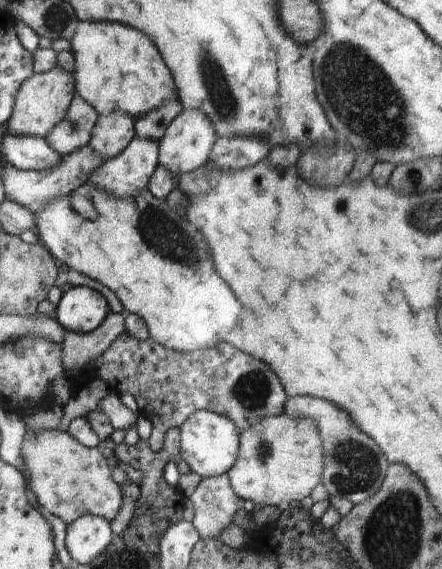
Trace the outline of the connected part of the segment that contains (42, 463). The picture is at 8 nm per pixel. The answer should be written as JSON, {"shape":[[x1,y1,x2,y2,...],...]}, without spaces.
{"shape":[[59,429,38,430,25,433,21,453,25,466,26,484,29,485,29,489,37,498,37,502,43,508,47,508,53,516,59,516,67,525,85,513,102,516,109,522,115,518,122,503,122,488,112,477,112,470,107,465,107,458,102,455,98,447,83,446,67,431]]}

